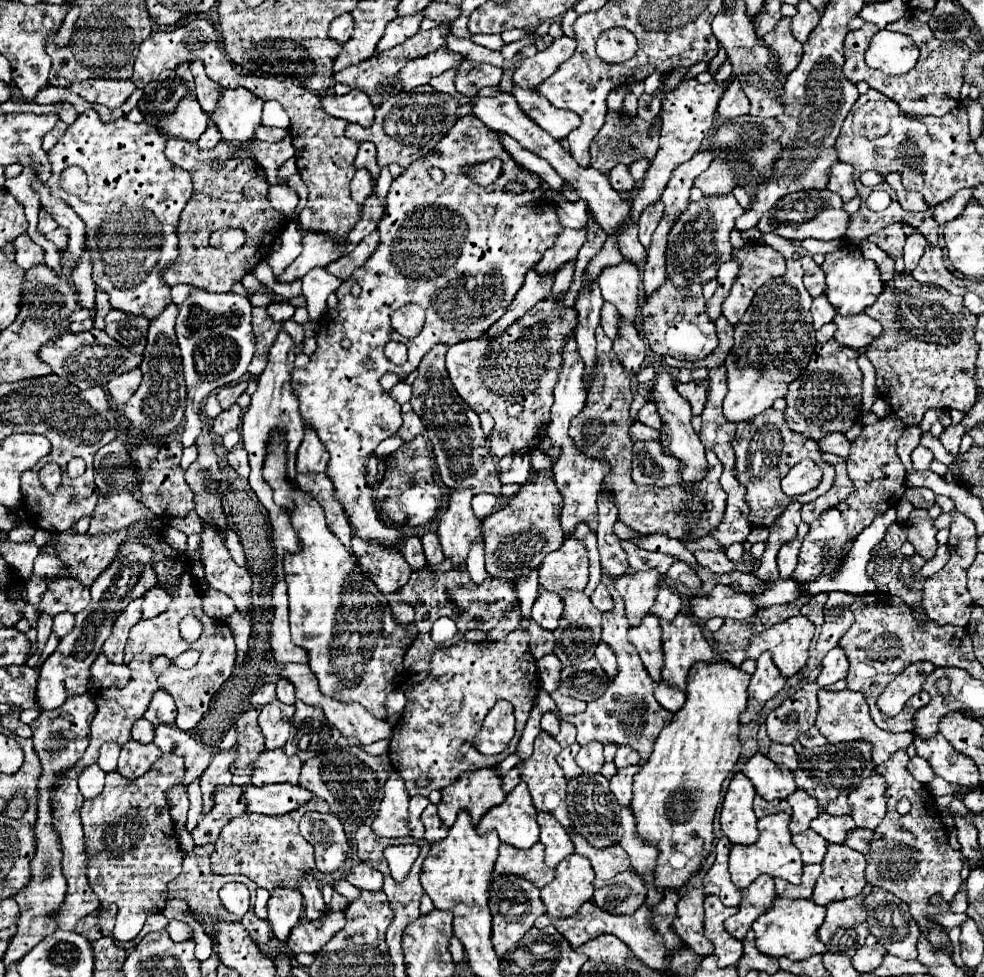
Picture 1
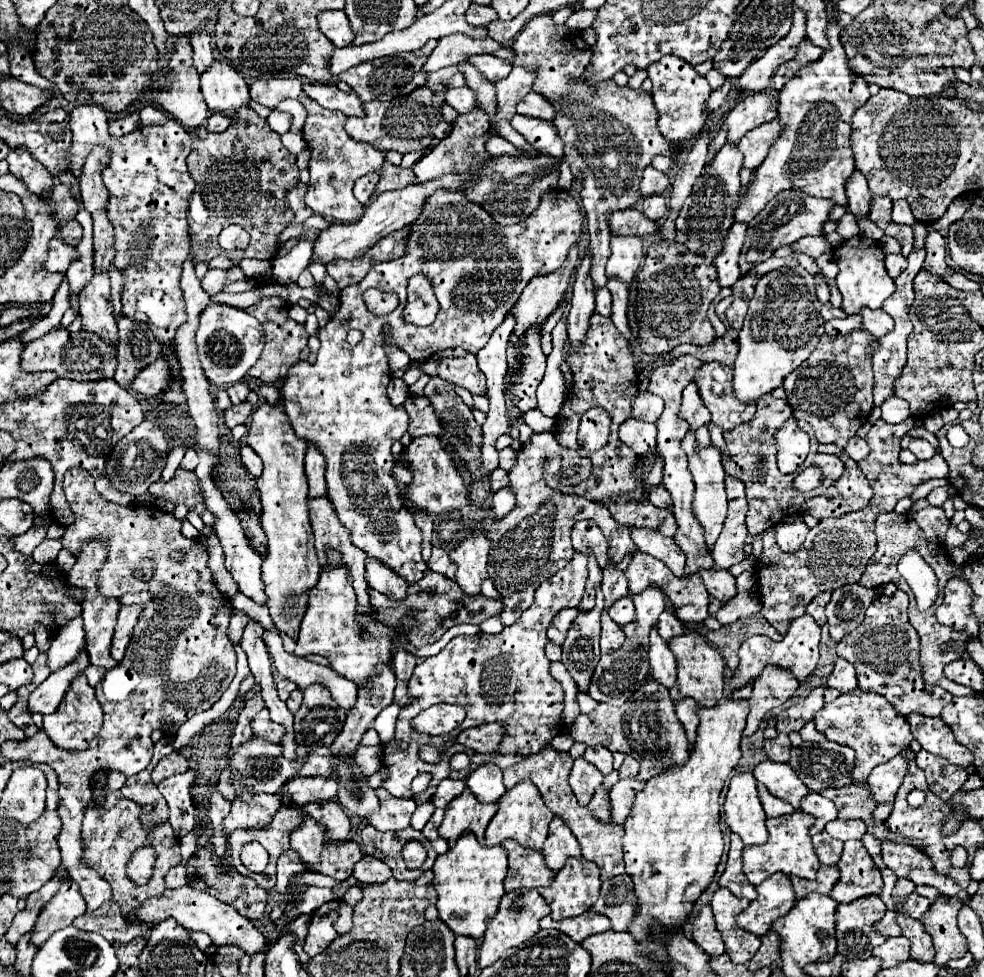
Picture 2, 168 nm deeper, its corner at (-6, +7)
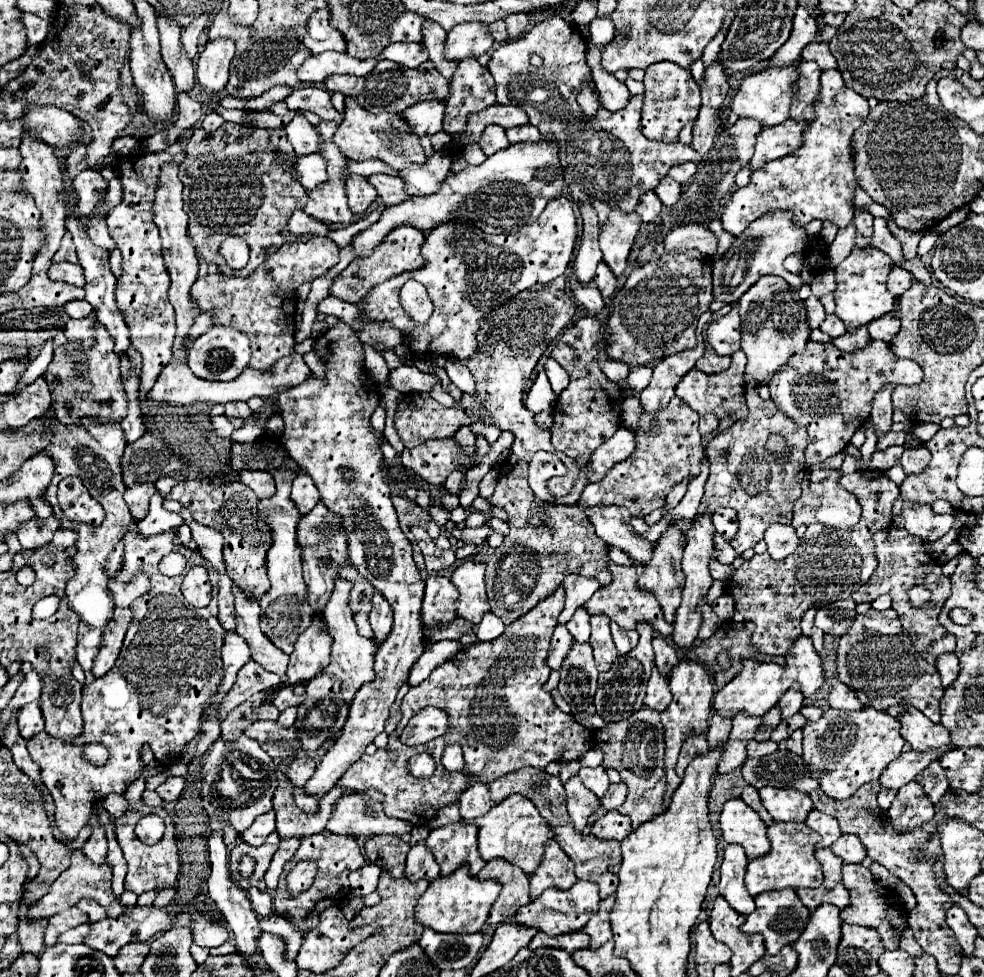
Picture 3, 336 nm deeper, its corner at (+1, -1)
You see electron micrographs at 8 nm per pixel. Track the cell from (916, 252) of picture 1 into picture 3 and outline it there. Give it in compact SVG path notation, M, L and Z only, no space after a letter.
M888 384L888 388L882 388L882 392L878 392L876 400L874 400L870 422L872 422L874 434L878 438L884 436L886 432L890 432L890 426L892 426L892 400L890 400L892 390L894 390L894 386Z

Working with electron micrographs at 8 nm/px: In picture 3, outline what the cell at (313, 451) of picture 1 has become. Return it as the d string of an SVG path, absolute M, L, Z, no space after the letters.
M300 472L294 478L294 484L292 484L292 500L298 506L298 510L300 510L302 516L308 514L320 502L318 490L312 484L312 478L306 472Z

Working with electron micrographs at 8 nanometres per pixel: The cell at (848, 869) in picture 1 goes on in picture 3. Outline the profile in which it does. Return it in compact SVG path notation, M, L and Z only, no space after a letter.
M844 864L842 870L842 884L848 888L850 896L852 896L852 904L840 912L840 918L848 924L858 924L858 926L868 926L874 928L884 944L886 950L896 950L900 948L900 940L904 936L904 930L908 928L908 922L902 914L902 906L898 902L898 898L894 900L886 888L882 888L870 874L868 868L860 866L860 864Z

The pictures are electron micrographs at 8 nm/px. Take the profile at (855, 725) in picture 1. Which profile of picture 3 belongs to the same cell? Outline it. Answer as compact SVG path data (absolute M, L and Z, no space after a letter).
M828 708L820 720L808 722L802 728L802 734L804 734L802 760L808 766L812 778L816 778L820 782L820 788L834 800L846 800L862 784L878 780L882 772L888 768L888 764L902 754L904 746L904 738L900 736L900 722L888 716L886 712L878 712L874 708L864 708L864 712L844 712Z

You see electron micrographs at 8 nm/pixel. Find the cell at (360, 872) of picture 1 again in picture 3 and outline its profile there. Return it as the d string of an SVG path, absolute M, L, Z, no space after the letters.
M366 864L358 870L354 870L350 874L350 888L352 888L352 894L356 896L366 896L370 892L376 890L378 886L378 880L380 880L380 866L376 864Z

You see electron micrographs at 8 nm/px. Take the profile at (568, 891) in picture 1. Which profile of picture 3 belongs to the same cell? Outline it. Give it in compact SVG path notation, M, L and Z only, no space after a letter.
M578 880L568 892L560 892L558 888L542 892L540 898L536 898L530 904L526 904L524 908L520 908L520 912L516 912L516 916L514 916L514 920L520 926L538 928L540 932L544 932L548 936L560 936L560 934L582 930L586 926L586 922L590 920L590 916L594 912L598 912L598 902L600 902L600 896L598 896L596 884Z

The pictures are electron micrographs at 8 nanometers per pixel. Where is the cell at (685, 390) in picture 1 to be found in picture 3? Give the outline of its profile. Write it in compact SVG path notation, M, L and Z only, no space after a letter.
M672 398L668 406L660 408L650 416L648 428L648 412L640 414L638 428L634 430L636 450L624 464L616 464L600 484L588 484L580 496L580 506L624 506L634 516L648 516L650 512L664 506L666 494L672 486L680 484L684 478L696 478L700 474L700 464L704 460L702 436L698 432L698 414L684 404L680 398Z

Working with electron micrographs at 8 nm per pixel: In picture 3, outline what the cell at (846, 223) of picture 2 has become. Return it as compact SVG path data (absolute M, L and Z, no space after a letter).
M838 70L822 72L820 84L822 92L820 104L816 106L816 120L806 130L804 146L798 154L788 154L754 170L750 184L746 188L738 188L724 206L720 216L722 228L732 236L740 236L750 222L774 210L790 210L794 214L792 220L798 226L806 226L812 220L828 220L844 228L852 222L852 198L858 184L854 162L850 158L850 140L868 116L868 102L844 86Z

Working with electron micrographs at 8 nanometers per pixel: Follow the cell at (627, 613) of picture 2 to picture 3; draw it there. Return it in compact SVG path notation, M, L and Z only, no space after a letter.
M610 622L610 628L612 628L614 644L616 644L616 648L622 656L638 644L638 632L636 630L624 630L624 628L620 628L618 624L612 624L612 622Z

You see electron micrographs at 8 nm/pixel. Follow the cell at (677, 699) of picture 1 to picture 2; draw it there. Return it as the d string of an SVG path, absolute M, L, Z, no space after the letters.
M683 698L683 700L679 700L677 706L675 706L677 718L683 722L689 740L695 740L695 728L699 726L699 720L697 720L697 716L695 716L695 708L697 708L697 704L695 704L693 698Z

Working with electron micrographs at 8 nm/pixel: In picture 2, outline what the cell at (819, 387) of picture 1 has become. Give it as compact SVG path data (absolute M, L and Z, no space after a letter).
M863 330L849 332L835 340L823 334L811 356L783 382L787 402L791 404L795 418L807 420L821 444L835 442L845 448L857 428L867 422L873 408L871 348L875 348L875 338Z

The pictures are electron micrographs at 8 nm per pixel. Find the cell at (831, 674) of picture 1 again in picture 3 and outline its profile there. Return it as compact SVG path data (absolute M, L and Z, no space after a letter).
M840 680L834 682L834 688L832 688L830 696L828 696L828 704L832 708L840 708L840 710L862 710L864 708L864 704L858 700L856 692L852 692Z

